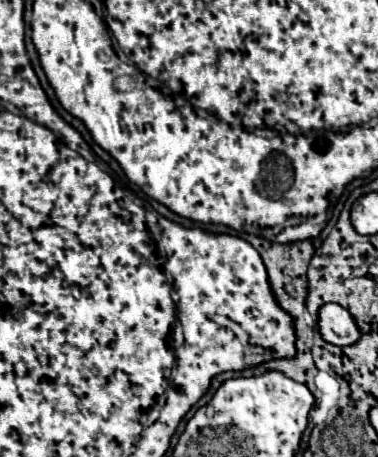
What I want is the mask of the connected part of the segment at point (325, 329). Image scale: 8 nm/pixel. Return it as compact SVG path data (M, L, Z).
M324 304L320 308L320 332L322 338L334 346L350 346L356 344L362 336L358 332L358 324L354 324L354 318L350 312L338 304Z

